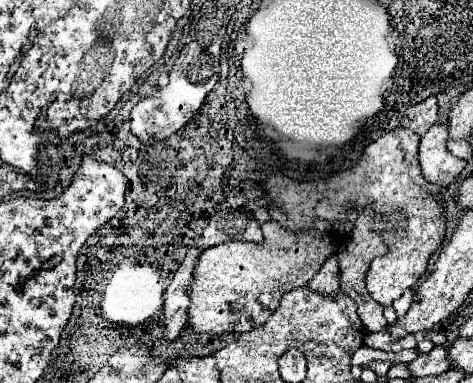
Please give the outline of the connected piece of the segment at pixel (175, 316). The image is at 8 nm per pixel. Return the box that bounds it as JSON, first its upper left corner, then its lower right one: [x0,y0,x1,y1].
[163,245,201,343]

